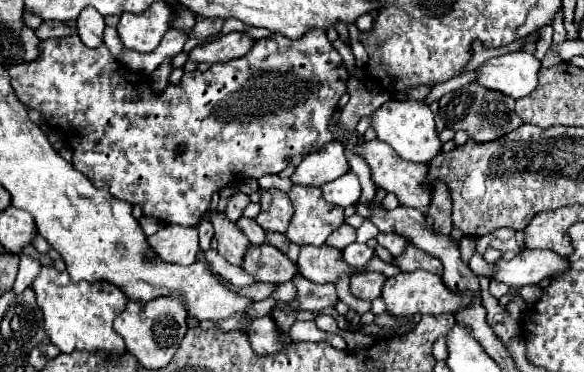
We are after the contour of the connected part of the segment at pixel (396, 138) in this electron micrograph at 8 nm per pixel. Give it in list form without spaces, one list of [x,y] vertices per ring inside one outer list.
[[[405,99],[405,101],[389,101],[383,107],[379,107],[373,113],[373,129],[377,133],[377,137],[385,143],[389,143],[399,157],[403,157],[405,161],[413,161],[413,163],[429,163],[433,157],[437,157],[441,153],[441,139],[439,133],[435,129],[435,121],[433,121],[433,113],[427,105],[423,105],[421,101],[413,101],[413,99]]]

